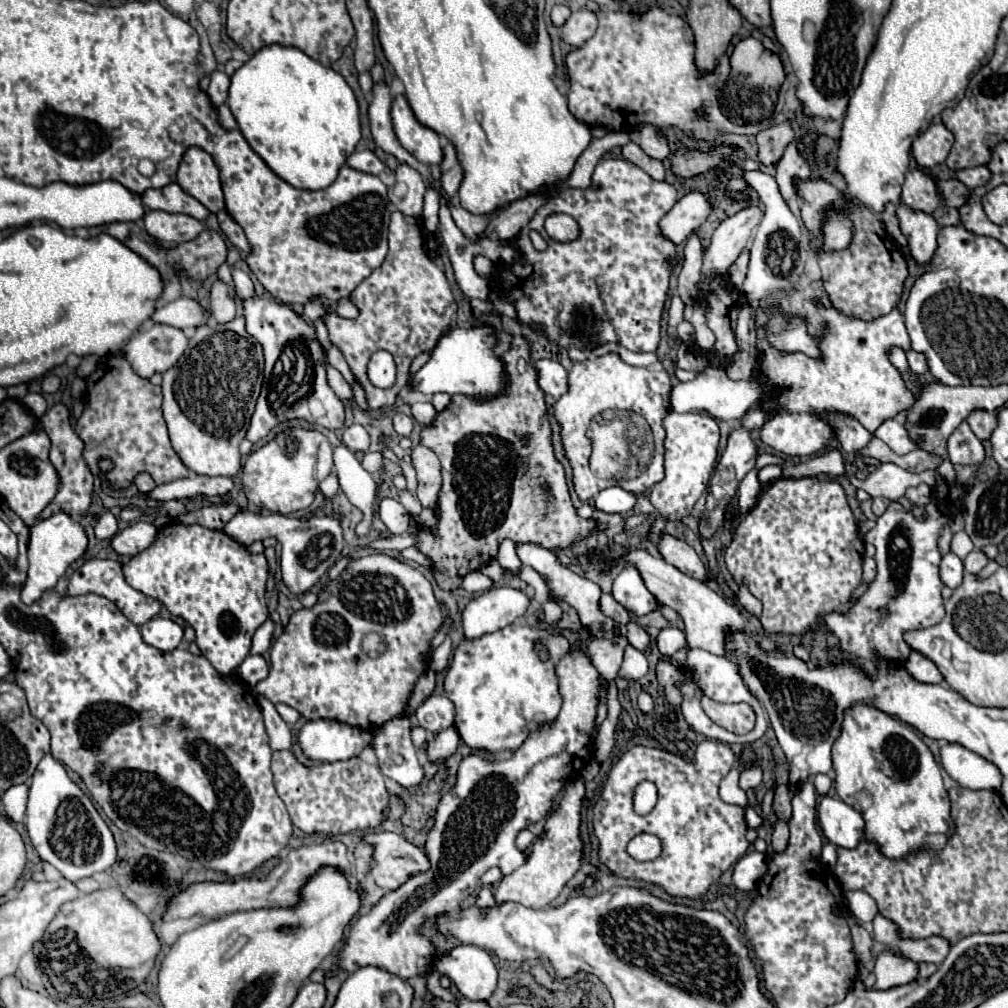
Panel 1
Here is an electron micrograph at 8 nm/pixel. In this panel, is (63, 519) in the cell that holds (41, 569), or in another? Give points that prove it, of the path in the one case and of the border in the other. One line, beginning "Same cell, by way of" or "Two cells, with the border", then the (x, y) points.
Same cell, by way of (65, 525)

